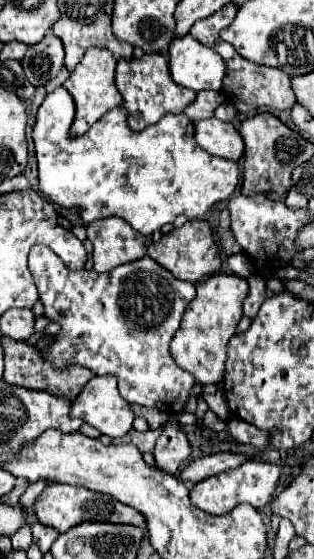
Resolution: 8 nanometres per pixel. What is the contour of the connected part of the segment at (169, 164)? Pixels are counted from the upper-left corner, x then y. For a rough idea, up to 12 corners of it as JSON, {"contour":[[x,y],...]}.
{"contour":[[64,87],[38,107],[40,191],[84,223],[152,235],[234,193],[184,113],[134,133],[116,107],[70,139]]}

